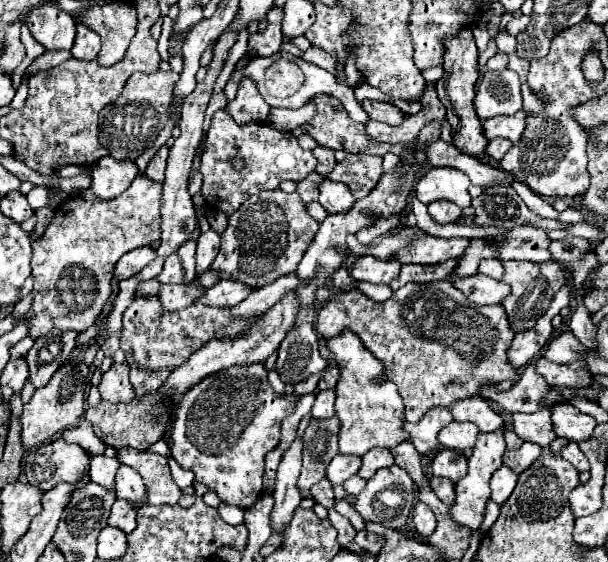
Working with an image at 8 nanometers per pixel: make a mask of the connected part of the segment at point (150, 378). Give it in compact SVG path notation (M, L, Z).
M128 354L128 362L130 362L130 382L136 392L136 396L146 396L156 392L164 380L168 378L170 370L162 370L162 372L148 372L148 370L138 370L136 362L132 360L132 356Z

